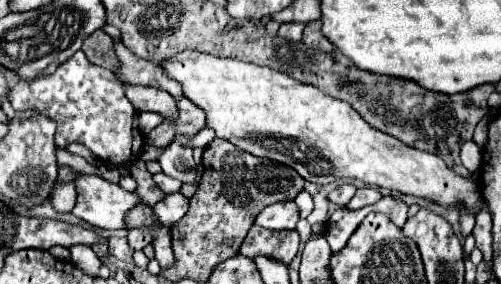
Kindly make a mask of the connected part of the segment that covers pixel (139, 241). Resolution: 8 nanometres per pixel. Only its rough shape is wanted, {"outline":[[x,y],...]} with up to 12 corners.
{"outline":[[142,230],[128,232],[128,244],[134,250],[142,250],[154,242],[152,232]]}

